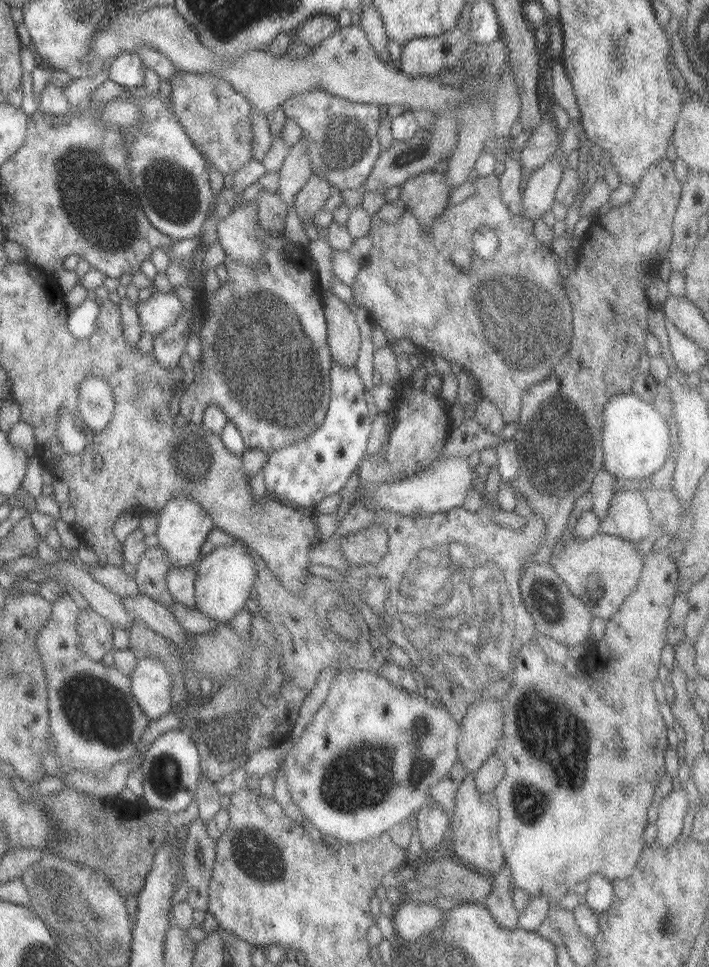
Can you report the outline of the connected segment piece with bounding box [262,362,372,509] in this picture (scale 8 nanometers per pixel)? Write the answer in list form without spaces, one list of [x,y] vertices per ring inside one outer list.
[[[331,362],[328,383],[330,397],[323,420],[307,437],[268,453],[263,465],[266,497],[283,506],[307,508],[325,496],[338,494],[364,456],[372,422],[367,417],[364,387],[355,368],[343,369]]]

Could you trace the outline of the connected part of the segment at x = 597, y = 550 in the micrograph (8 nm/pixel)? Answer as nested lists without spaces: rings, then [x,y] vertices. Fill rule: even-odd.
[[[597,532],[588,539],[566,540],[549,564],[569,592],[586,604],[590,615],[606,621],[636,587],[643,561],[637,555],[635,543]]]

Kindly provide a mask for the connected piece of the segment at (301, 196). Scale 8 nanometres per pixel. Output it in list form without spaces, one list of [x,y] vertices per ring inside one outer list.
[[[314,174],[297,191],[292,205],[303,229],[312,225],[313,217],[322,210],[325,200],[332,191],[333,188],[325,180]]]

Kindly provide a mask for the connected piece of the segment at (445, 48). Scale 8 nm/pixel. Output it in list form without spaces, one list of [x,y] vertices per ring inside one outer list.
[[[457,23],[441,36],[411,39],[402,44],[397,62],[399,72],[415,78],[436,75],[439,70],[453,70],[463,58],[464,50],[474,45],[469,37],[471,26],[468,24],[468,29],[463,30]]]

